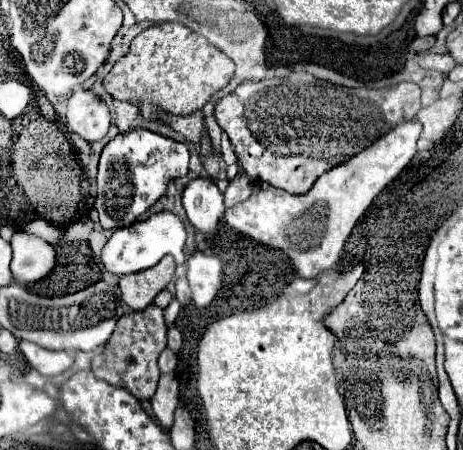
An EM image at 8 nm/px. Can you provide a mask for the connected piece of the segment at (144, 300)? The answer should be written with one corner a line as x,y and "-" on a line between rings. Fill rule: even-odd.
163,256
155,268
147,272
139,272
139,276
123,276
119,278
121,300
135,312
145,310
153,298
169,284
175,272
175,260
171,256

